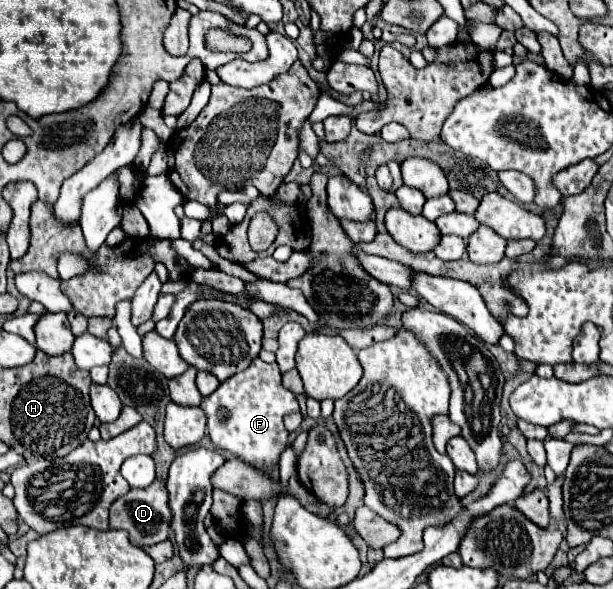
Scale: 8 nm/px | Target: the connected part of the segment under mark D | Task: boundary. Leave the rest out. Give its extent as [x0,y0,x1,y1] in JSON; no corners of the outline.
[110,478,172,546]

